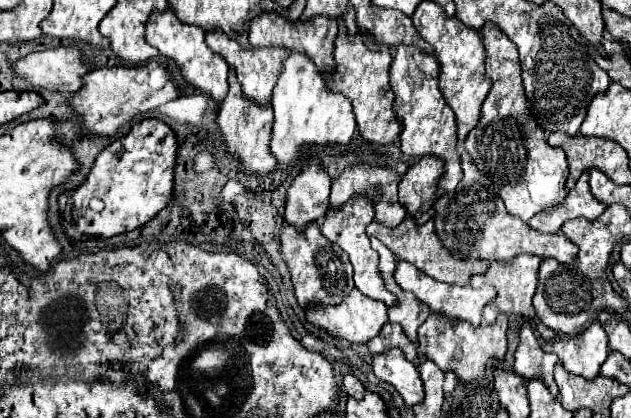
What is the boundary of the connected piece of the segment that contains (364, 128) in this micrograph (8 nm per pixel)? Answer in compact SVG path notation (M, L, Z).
M339 19L339 35L335 39L333 57L335 57L335 73L324 73L324 79L329 91L341 93L347 99L351 99L361 139L365 143L375 143L381 147L393 145L399 135L399 121L395 119L393 113L393 89L389 85L389 67L391 67L389 49L381 47L379 51L369 51L359 35L353 41L349 41L343 19Z

